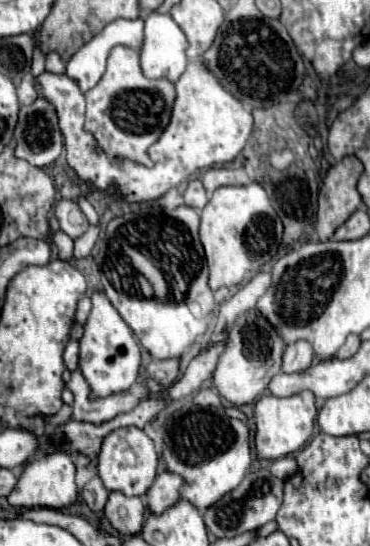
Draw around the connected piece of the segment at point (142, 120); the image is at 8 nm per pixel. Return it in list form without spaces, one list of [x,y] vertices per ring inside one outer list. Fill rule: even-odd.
[[[117,46],[107,58],[107,70],[103,78],[85,94],[85,98],[85,130],[93,132],[105,152],[109,152],[109,156],[113,158],[129,158],[141,164],[149,164],[147,148],[161,136],[163,128],[169,124],[175,86],[165,78],[145,78],[139,66],[139,52],[133,48]]]

